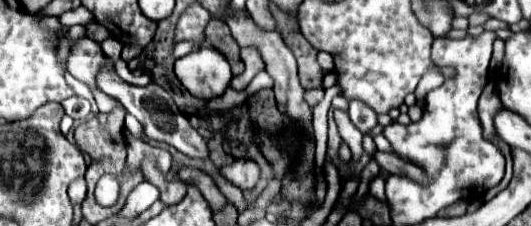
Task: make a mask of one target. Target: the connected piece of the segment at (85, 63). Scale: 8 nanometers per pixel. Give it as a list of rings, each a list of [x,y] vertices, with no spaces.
[[[89,37],[79,39],[67,57],[67,71],[79,79],[81,83],[85,83],[89,89],[95,87],[95,77],[97,77],[97,67],[101,67],[101,59],[103,59],[103,51],[101,45]]]

